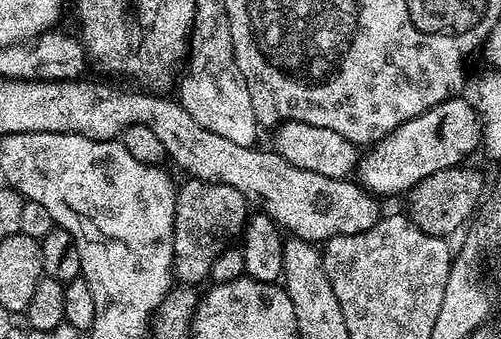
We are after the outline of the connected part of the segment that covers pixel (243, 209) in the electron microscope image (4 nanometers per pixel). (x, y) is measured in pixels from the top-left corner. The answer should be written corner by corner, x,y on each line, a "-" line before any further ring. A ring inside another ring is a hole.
194,179
184,180
184,185
178,186
175,195
175,226
173,227
173,251
175,252
175,267
173,270
173,277
180,285
194,285
196,287
202,286
202,281
205,282
211,276
211,268
214,261
219,257
220,253
223,253
232,244
231,241
240,236
243,232
243,226
246,225
249,216
249,202
245,195
241,195
241,191
237,191
233,187
225,187
225,183
209,183
208,181
196,181

